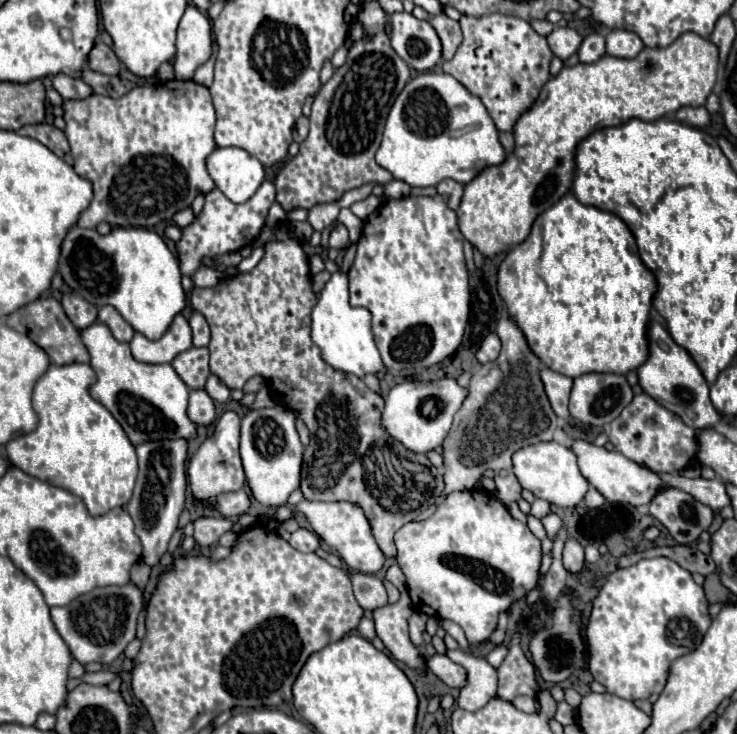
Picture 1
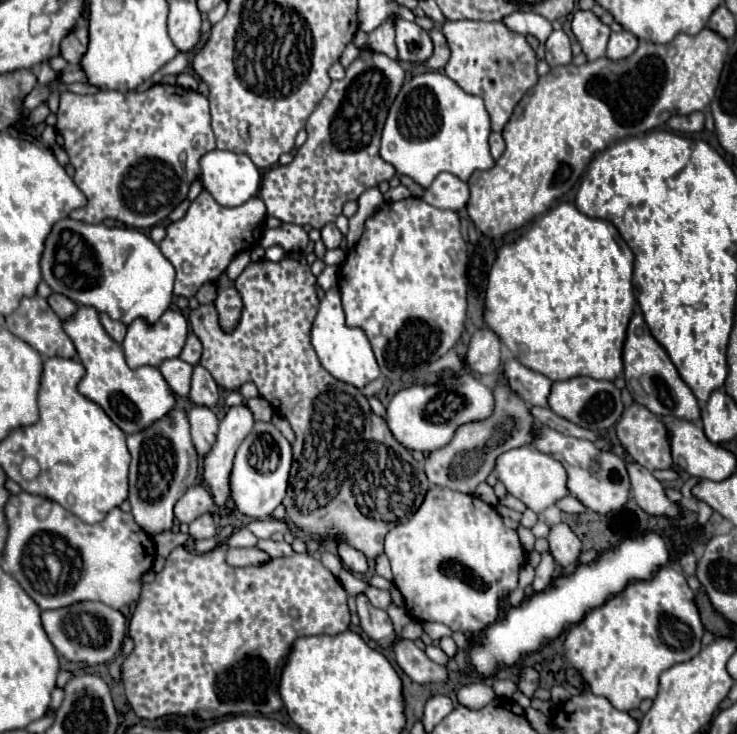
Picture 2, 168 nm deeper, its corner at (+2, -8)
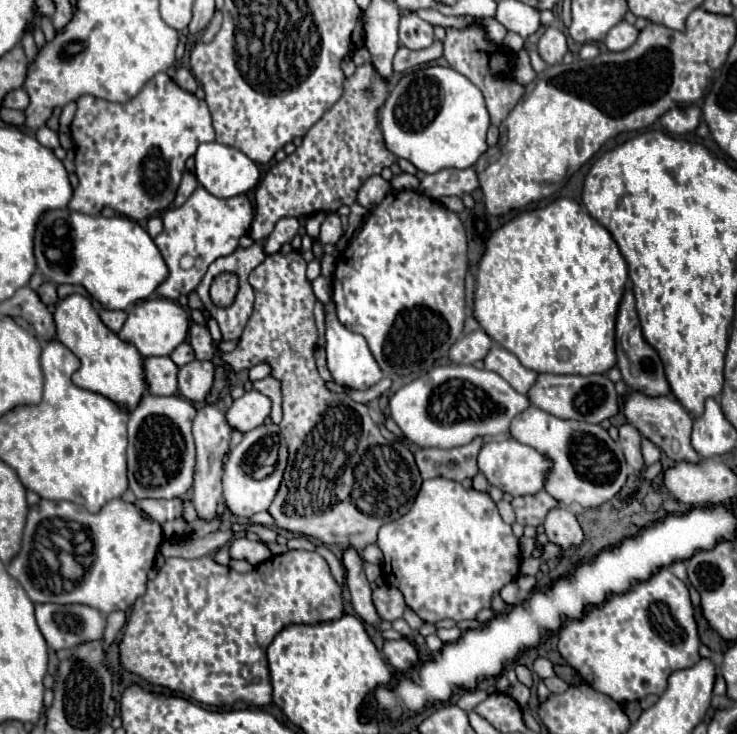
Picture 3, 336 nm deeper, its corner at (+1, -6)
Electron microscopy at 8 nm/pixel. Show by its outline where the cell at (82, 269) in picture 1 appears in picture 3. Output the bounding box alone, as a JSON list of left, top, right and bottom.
[35,210,167,310]

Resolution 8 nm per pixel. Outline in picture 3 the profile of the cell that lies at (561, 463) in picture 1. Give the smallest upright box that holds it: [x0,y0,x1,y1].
[477,438,551,496]

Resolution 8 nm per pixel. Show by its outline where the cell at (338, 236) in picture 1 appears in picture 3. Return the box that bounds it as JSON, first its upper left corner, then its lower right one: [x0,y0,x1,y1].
[319,214,343,244]

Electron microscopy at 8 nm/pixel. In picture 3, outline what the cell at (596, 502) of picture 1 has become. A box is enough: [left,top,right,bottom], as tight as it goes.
[513,490,557,526]

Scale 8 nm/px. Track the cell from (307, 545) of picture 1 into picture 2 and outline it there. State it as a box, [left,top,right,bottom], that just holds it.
[258,540,294,558]

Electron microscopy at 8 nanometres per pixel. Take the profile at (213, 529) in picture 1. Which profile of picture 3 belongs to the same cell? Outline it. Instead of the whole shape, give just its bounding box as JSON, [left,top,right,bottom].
[193,406,233,520]

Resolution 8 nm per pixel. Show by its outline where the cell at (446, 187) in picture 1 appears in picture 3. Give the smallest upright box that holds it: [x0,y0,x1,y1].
[419,168,479,200]

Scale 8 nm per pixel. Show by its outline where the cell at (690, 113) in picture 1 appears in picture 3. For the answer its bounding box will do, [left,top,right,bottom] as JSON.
[661,104,701,134]

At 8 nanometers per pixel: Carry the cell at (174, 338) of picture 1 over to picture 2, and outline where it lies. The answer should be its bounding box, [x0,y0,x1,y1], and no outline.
[122,308,189,368]

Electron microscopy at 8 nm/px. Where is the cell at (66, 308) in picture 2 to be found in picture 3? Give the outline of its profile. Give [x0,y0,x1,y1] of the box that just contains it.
[37,282,57,304]

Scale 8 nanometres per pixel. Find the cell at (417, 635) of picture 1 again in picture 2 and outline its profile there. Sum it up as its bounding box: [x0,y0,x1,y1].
[394,640,448,684]

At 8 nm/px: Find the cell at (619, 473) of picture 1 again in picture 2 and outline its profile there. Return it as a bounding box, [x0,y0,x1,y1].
[532,428,630,514]

